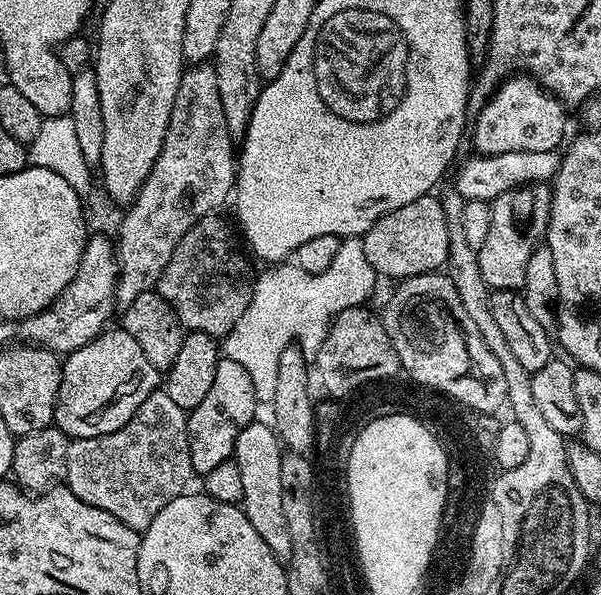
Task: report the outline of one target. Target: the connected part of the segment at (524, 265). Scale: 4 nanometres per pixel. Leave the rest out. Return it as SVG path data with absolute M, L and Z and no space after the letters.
M549 183L520 184L517 188L500 194L500 198L490 201L492 223L484 246L478 248L480 274L484 274L484 282L495 292L517 292L524 286L524 273L528 270L528 258L543 243L546 227L550 221L550 203L552 202L552 188Z

